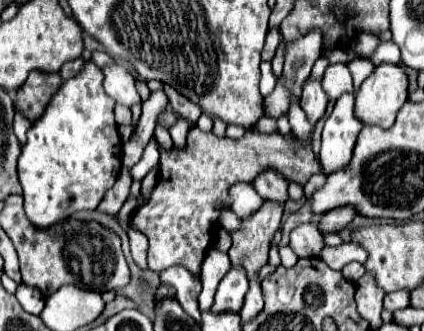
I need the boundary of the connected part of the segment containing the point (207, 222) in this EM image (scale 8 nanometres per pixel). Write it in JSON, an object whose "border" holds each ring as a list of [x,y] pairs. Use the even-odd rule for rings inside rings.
{"border":[[[192,126],[184,150],[160,150],[158,184],[150,200],[138,208],[130,220],[150,240],[148,266],[160,272],[180,264],[198,274],[204,252],[218,230],[216,204],[222,202],[228,206],[228,188],[236,182],[252,182],[264,168],[276,168],[286,180],[294,180],[300,186],[304,186],[312,174],[322,172],[322,164],[312,152],[312,142],[304,144],[298,136],[284,136],[280,132],[246,132],[244,138],[232,140],[226,136],[218,138],[214,132],[202,132],[198,126]]]}

